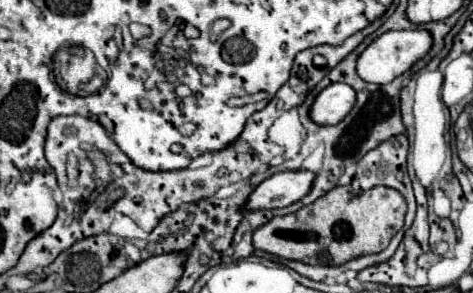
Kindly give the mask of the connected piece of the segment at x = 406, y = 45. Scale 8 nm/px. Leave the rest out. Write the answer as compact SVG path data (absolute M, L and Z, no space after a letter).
M404 29L404 31L386 31L358 59L358 75L368 83L390 83L404 71L408 71L418 59L422 59L432 49L432 35L424 29Z

